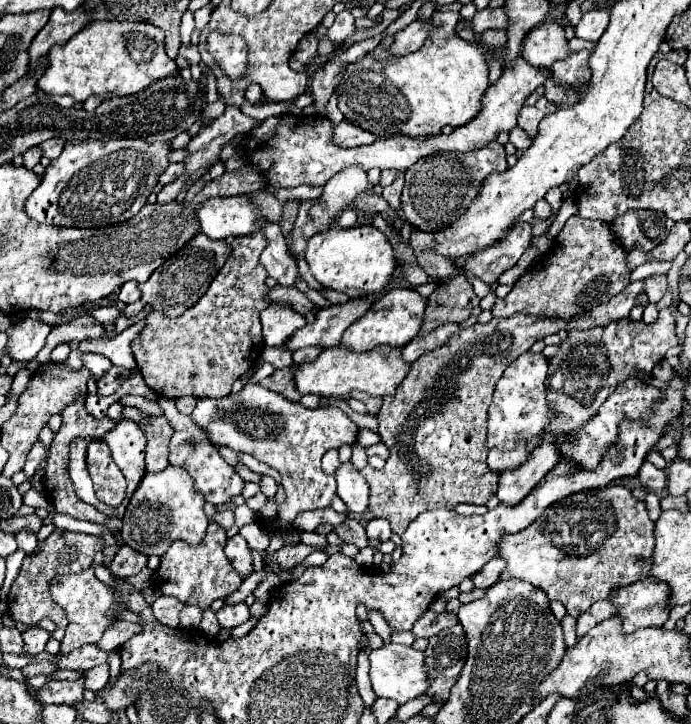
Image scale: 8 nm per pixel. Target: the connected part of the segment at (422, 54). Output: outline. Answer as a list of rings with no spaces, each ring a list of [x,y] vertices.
[[[434,11],[432,31],[420,51],[406,57],[390,57],[390,61],[374,61],[372,57],[362,57],[346,67],[342,83],[338,89],[338,107],[344,117],[358,127],[374,133],[376,137],[408,135],[408,137],[430,137],[438,135],[444,125],[462,127],[470,123],[482,109],[482,95],[488,89],[488,63],[486,51],[480,43],[470,43],[454,35],[454,25],[460,15],[456,11]]]

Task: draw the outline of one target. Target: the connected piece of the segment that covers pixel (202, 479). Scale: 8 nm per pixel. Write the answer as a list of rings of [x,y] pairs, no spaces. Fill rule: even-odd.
[[[158,399],[158,405],[164,411],[164,417],[174,425],[174,435],[172,435],[172,441],[170,441],[170,457],[168,457],[170,465],[184,467],[190,473],[190,477],[194,479],[194,489],[198,493],[202,493],[204,501],[208,501],[212,505],[222,505],[228,499],[240,495],[242,487],[244,487],[244,481],[222,459],[222,455],[218,453],[218,449],[214,445],[212,447],[208,445],[206,437],[202,437],[202,431],[194,425],[194,421],[190,421],[188,415],[178,413],[174,401],[170,401],[170,399]]]

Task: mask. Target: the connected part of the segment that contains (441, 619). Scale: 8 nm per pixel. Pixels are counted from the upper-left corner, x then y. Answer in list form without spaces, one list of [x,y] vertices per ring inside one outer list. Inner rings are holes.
[[[426,611],[416,623],[414,623],[414,629],[412,633],[416,637],[432,637],[436,635],[438,631],[442,629],[448,629],[450,625],[458,623],[456,615],[450,615],[450,613],[434,613],[434,611]]]

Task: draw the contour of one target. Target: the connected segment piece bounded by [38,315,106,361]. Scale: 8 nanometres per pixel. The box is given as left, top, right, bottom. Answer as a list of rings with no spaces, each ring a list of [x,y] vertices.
[[[82,315],[82,317],[74,317],[68,323],[56,325],[46,341],[46,347],[40,351],[38,359],[40,361],[48,361],[50,351],[54,349],[54,345],[58,343],[70,343],[70,341],[84,341],[84,339],[100,339],[106,337],[106,331],[102,325],[98,325],[90,315]]]

